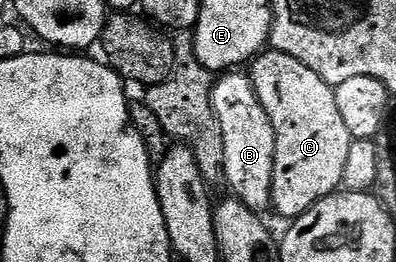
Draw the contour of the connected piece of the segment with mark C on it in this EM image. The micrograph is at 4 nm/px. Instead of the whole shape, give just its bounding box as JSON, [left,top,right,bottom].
[251,48,353,220]

